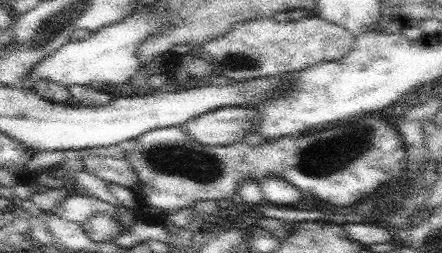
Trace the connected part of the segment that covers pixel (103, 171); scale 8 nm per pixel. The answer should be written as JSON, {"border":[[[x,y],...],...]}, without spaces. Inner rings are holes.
{"border":[[[90,154],[84,158],[84,171],[99,177],[106,182],[115,182],[134,190],[137,187],[138,175],[132,169],[130,161],[125,159],[118,160],[112,156],[106,158],[98,157],[96,154]]]}

